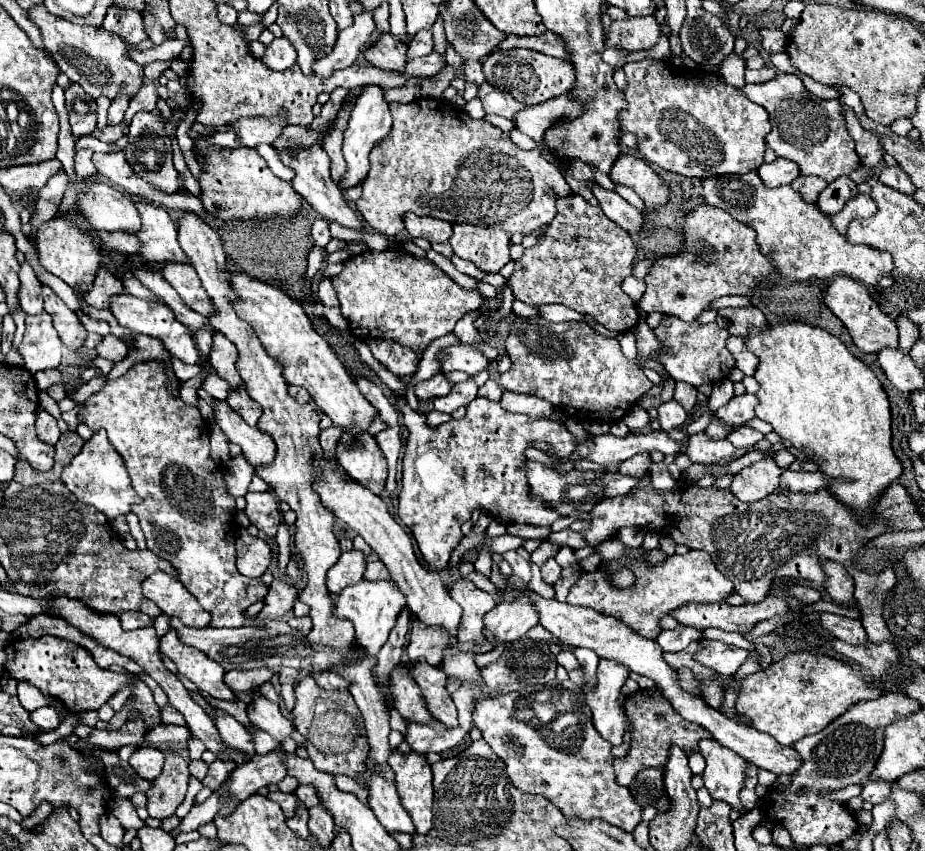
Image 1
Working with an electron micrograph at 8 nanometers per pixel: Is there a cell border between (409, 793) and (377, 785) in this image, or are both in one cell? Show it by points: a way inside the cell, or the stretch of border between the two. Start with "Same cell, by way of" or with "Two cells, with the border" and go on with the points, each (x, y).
Two cells, with the border (394, 784), (397, 788), (400, 804), (410, 815), (416, 827), (416, 833)

